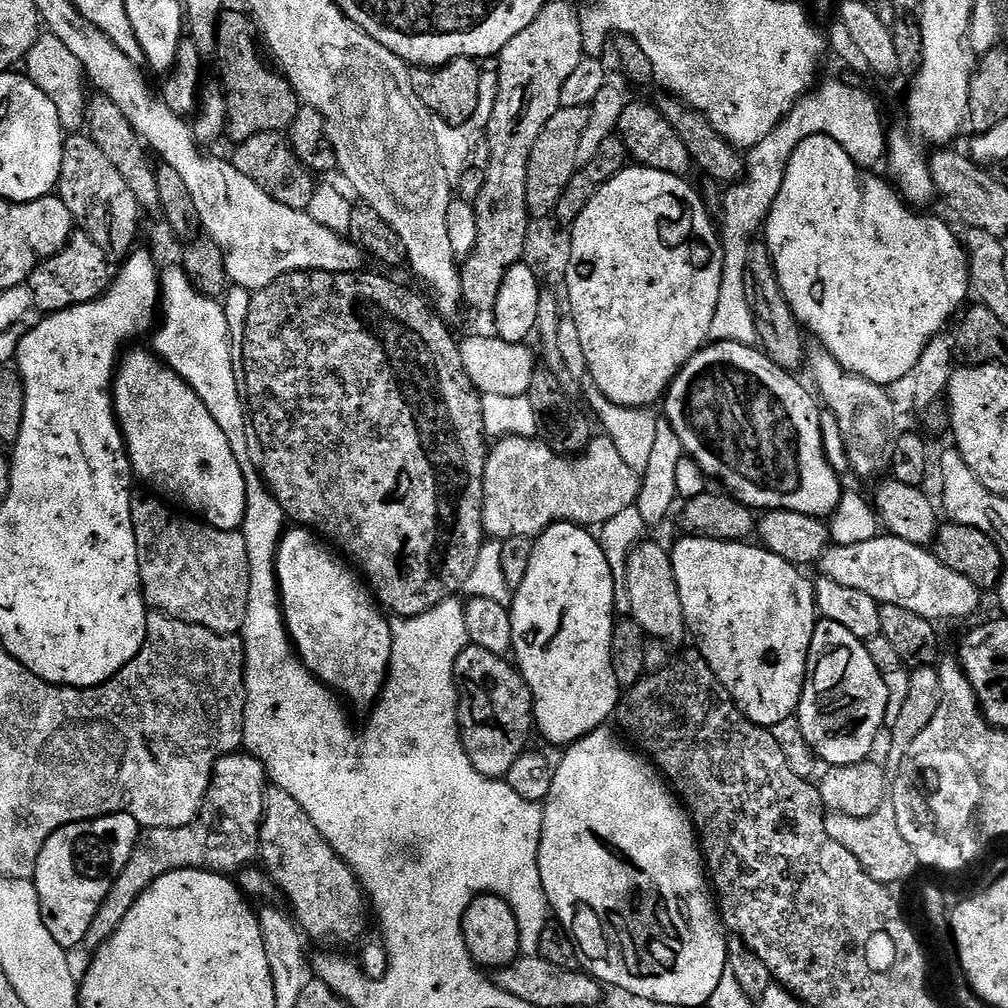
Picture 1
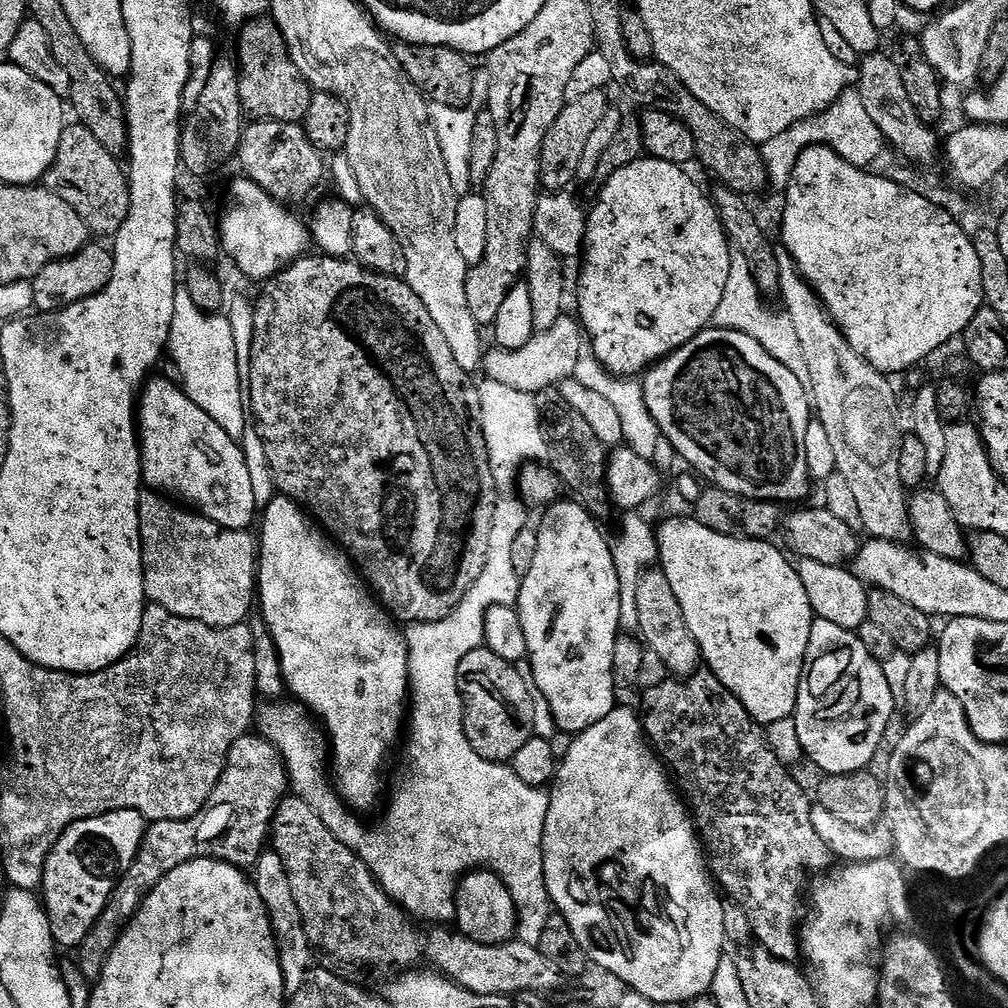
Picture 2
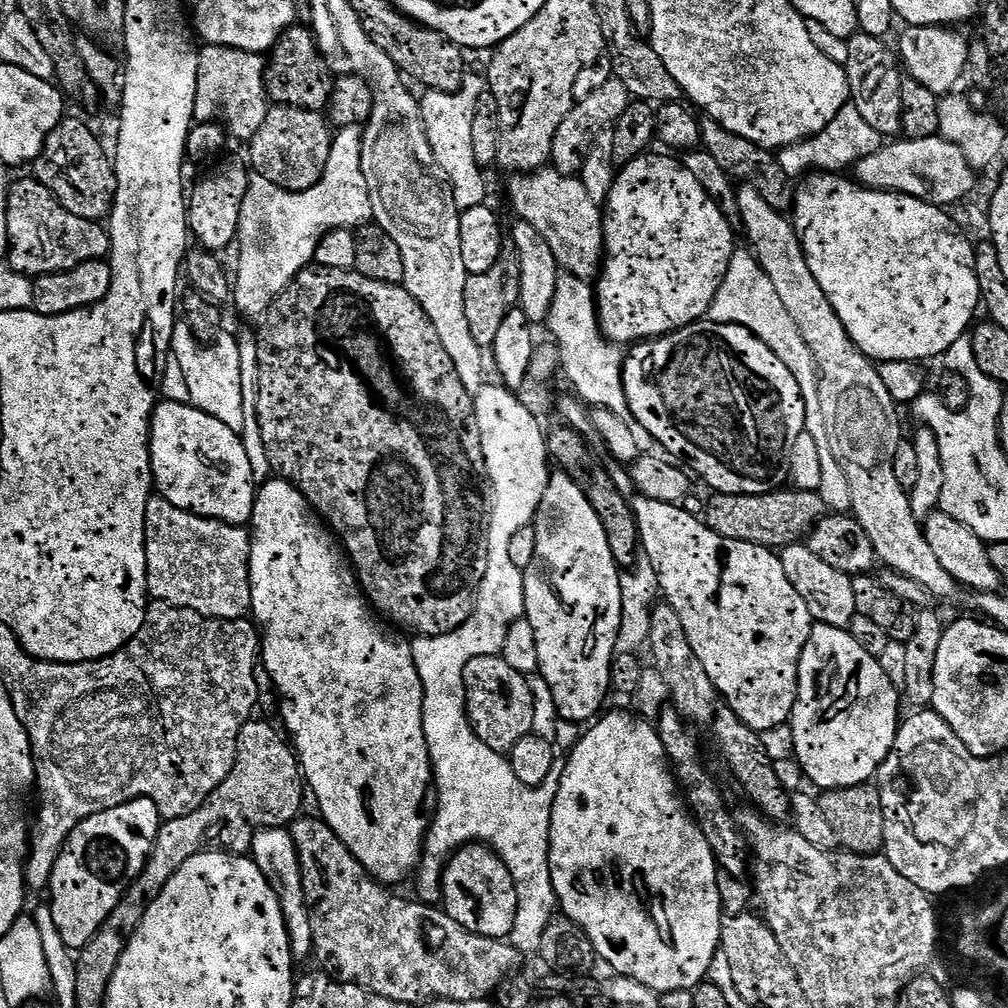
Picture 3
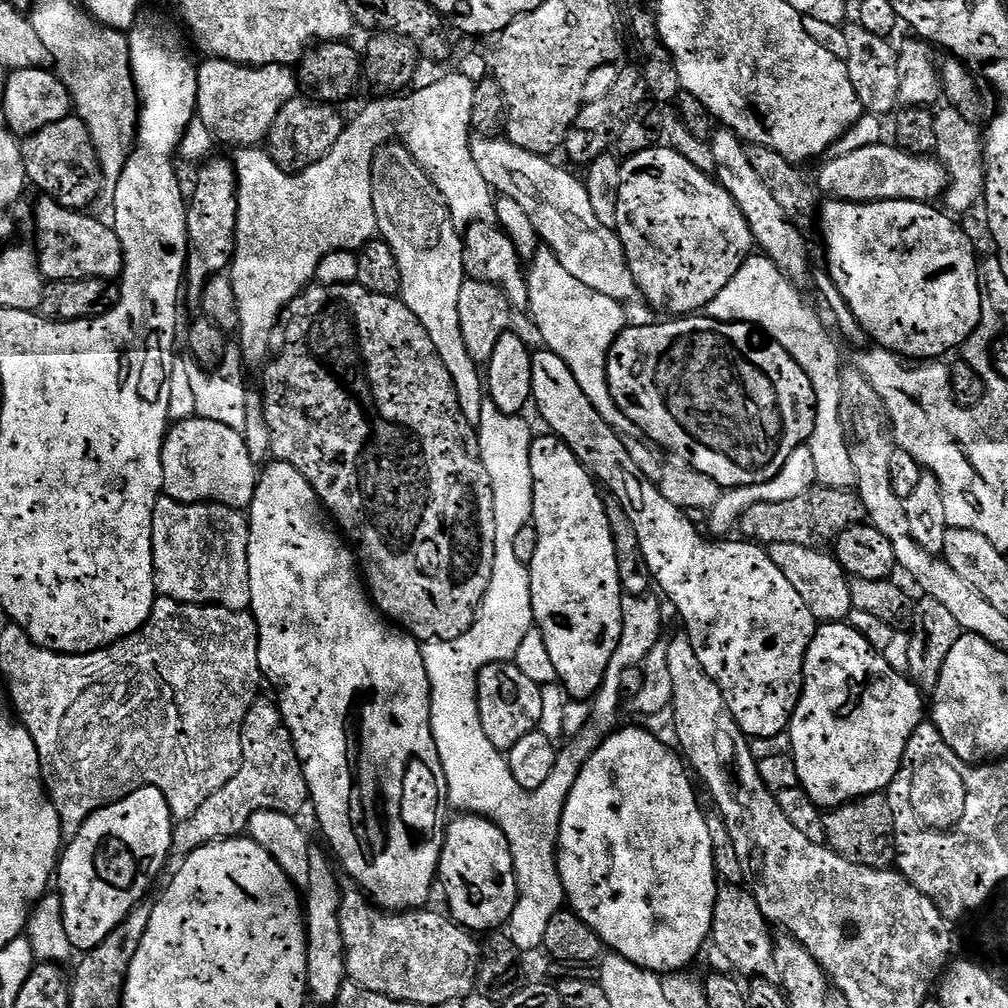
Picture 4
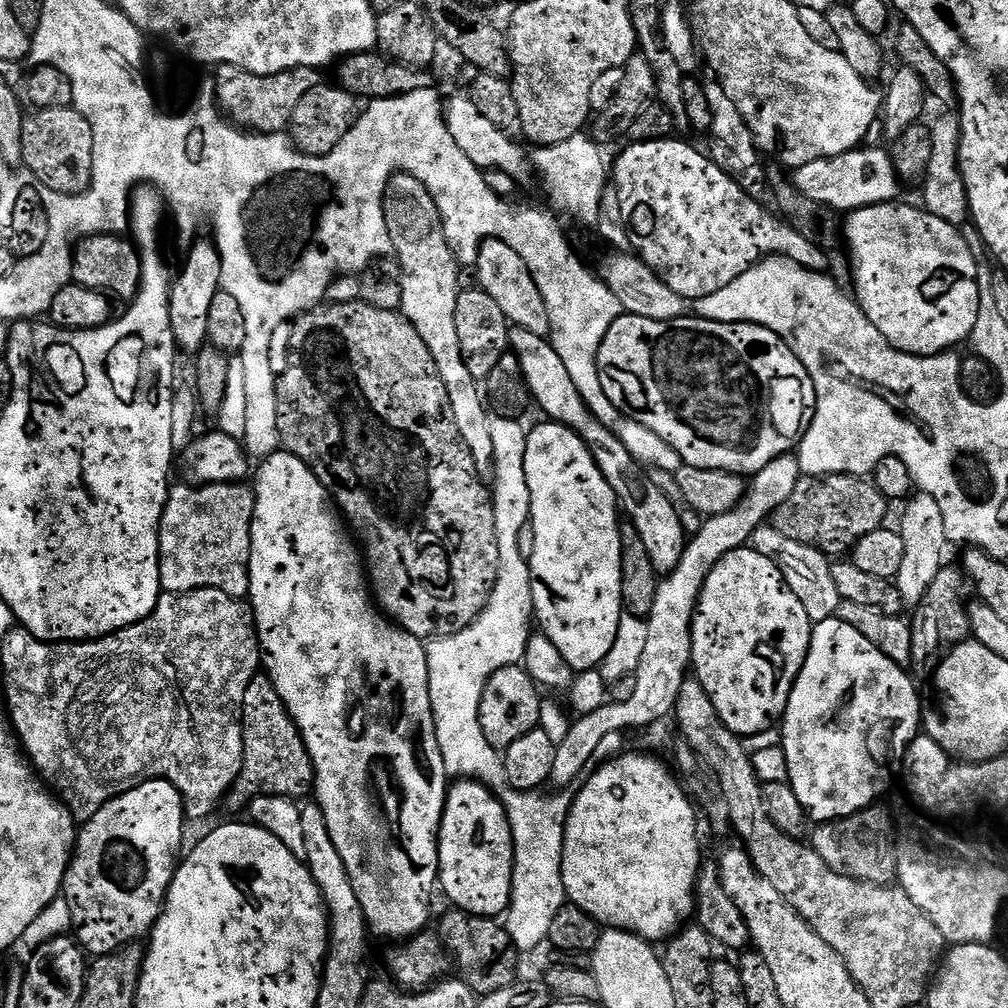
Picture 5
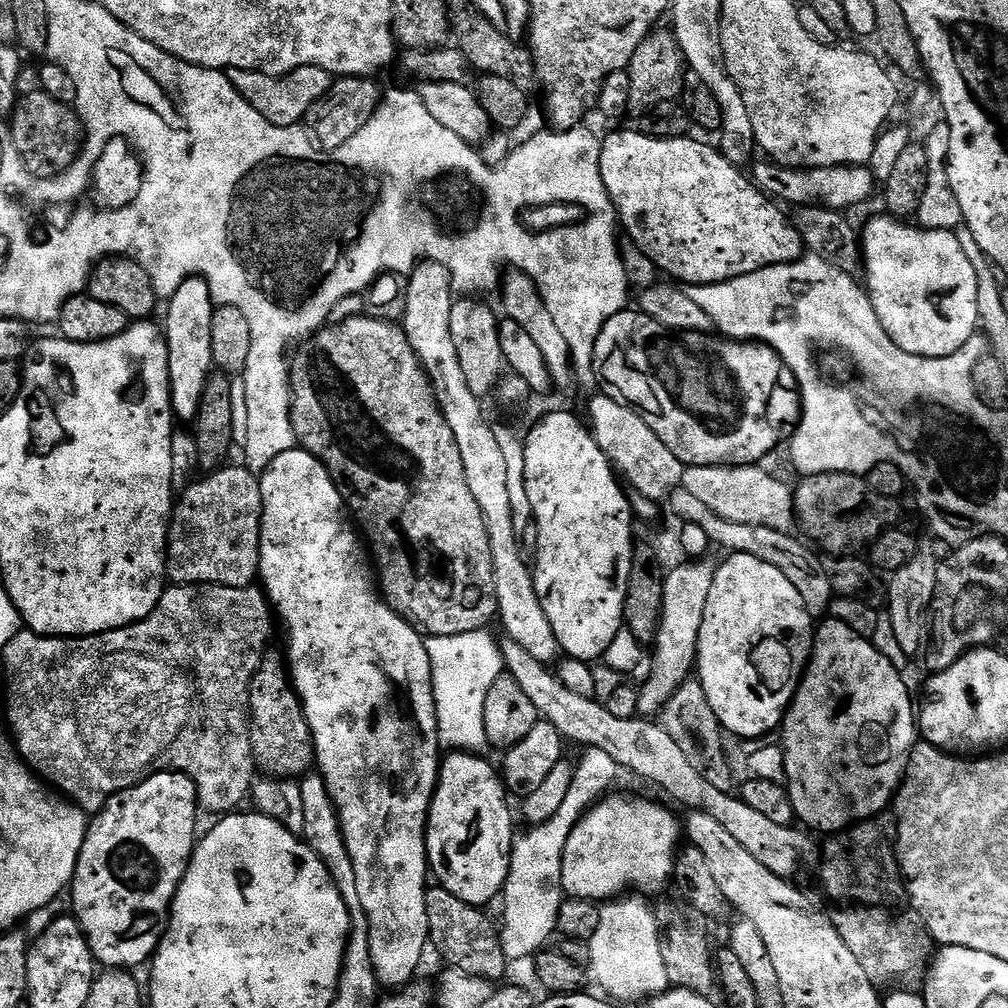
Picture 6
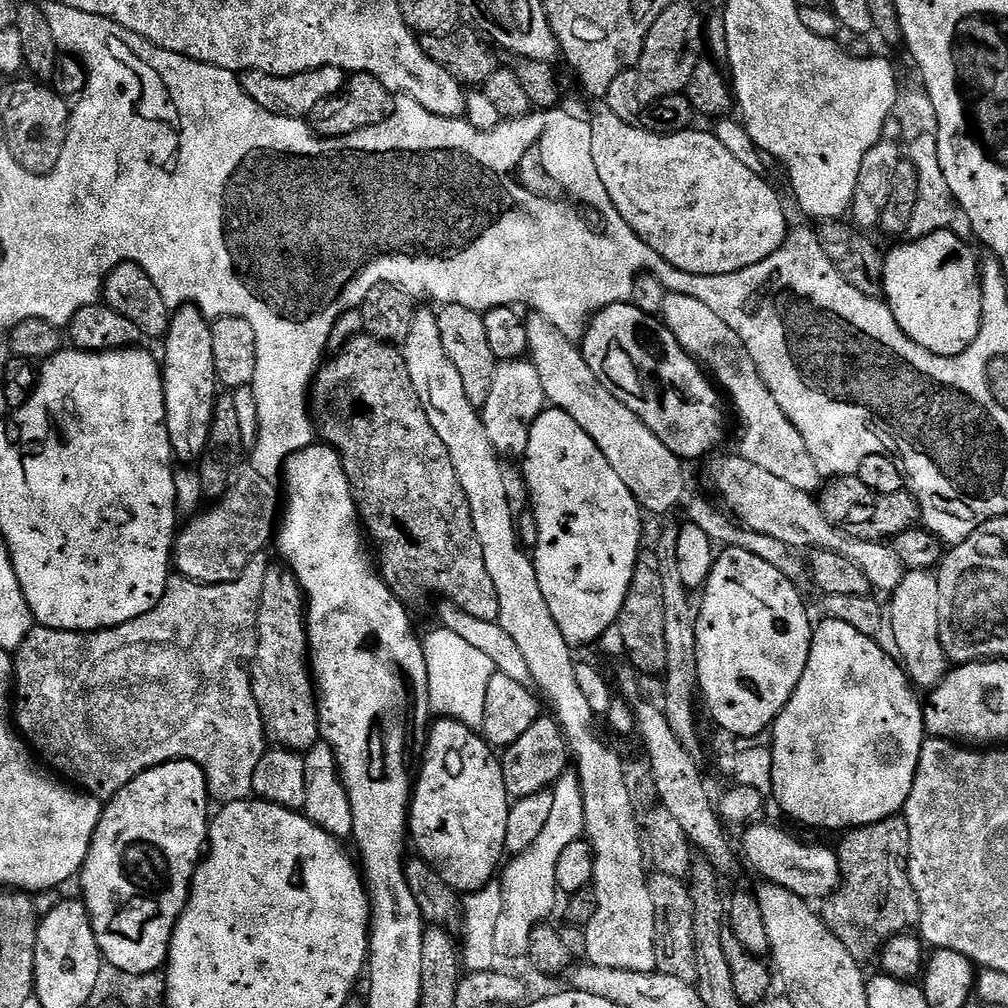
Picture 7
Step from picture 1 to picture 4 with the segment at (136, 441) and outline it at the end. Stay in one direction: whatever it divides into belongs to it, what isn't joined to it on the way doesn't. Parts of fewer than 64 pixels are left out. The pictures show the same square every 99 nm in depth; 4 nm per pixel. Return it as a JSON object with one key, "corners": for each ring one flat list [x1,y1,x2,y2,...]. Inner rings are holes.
{"corners":[[193,415,192,420,180,420,171,425,168,434,164,438,164,449,162,450,162,470,164,471,164,490,163,495,174,498,183,504,203,504,211,501,213,504,225,504,231,508,247,509,254,498,254,490,256,489,256,481,258,479,258,466,250,458,250,450,246,446,243,435,241,433,230,430,230,426,222,426,222,422,210,422,206,418]]}

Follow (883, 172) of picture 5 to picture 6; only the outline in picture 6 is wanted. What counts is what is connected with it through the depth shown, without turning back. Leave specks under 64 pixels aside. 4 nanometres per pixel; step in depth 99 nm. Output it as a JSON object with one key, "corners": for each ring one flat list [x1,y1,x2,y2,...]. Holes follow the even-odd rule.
{"corners":[[753,163,752,172,750,171,751,179,756,187,767,196,785,205,823,206,837,210,849,210,848,208,854,207,855,204,862,203,871,194,872,184,874,185,872,169,868,166,839,164,829,168,788,168,784,164,767,163]]}

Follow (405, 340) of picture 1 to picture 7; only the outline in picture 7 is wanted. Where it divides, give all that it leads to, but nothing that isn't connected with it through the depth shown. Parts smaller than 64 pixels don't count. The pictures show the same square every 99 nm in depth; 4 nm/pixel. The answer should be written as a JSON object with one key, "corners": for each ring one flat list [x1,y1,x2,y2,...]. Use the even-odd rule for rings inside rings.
{"corners":[[359,334,332,361,321,363,310,389,310,415,314,425,314,432,323,443,328,444,342,458,342,466,346,470,346,478,352,487,352,493,356,499,356,510,360,514,363,527,367,535,376,543,380,551,378,556,378,568,382,573,388,589,395,596,405,602,411,602,415,596,441,596,441,601,456,604,470,614,470,618,478,618,482,622,497,622,500,618,498,606,498,590,494,590,494,582,486,571,486,558,482,558,482,546,478,546,478,534,474,534,474,522,470,514,470,508,464,498,464,491,458,482,458,476,454,474,454,466,450,462,450,454,446,446,442,446,442,440,438,434,434,434,434,426,430,426,430,418,426,418,426,410,414,390,414,382,410,382,410,370,406,370,403,351,399,347,385,344,383,340,375,340,373,336]]}

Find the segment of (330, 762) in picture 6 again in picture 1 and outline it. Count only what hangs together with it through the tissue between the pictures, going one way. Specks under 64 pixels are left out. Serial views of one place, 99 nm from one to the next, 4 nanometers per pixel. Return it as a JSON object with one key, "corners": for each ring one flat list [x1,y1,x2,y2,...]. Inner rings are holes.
{"corners":[[303,526,289,527,287,531,285,531,283,538,280,540,280,548,276,551,276,581,280,583,280,603,284,610,284,621,288,626,288,634,292,637,292,643,300,661,302,661,322,683,327,684,329,688,339,693,339,695,343,697,353,709,355,709,354,707,365,708,365,710,371,709,376,701,380,699,380,694,384,691,384,683,388,678,388,670,392,667,393,625,391,623,388,624,389,617,385,615,381,605,374,599,369,585,365,583,365,581,361,579,361,577,357,575,357,573,353,571,353,569,349,567,349,565,345,563,345,561,341,559,341,557,337,555,337,553,333,551,333,549,329,547,319,535,317,535,317,533]]}

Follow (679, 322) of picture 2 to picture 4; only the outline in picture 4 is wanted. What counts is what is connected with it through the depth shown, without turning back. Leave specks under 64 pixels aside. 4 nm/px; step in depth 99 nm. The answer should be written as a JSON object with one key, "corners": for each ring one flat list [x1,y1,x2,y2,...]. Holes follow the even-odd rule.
{"corners":[[659,146,642,150,623,161,622,190,618,190,618,222,614,231,620,237,624,247,624,253,628,259,628,268,634,274,639,295,645,296,654,307,668,312,664,314,672,318,703,313,708,304,714,302,714,298,718,298,718,293,721,290,726,290,726,282,730,282,730,278,734,278,734,274,738,274,738,270,754,252,752,231,746,222,746,218,742,218,742,210,738,210,738,202,734,202,732,195,709,173,698,170,698,166,690,166,690,162,686,162,686,158,682,158,682,154]]}

